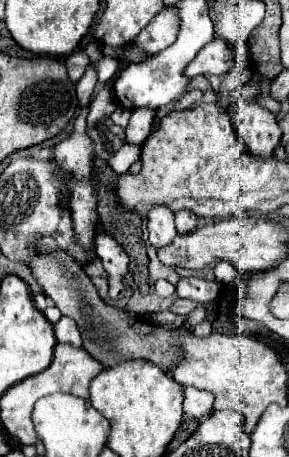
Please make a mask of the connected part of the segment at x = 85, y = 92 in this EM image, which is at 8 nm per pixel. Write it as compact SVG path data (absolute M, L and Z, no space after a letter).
M92 65L88 67L83 77L76 84L76 93L81 106L87 105L91 101L95 85L98 82L96 70Z

